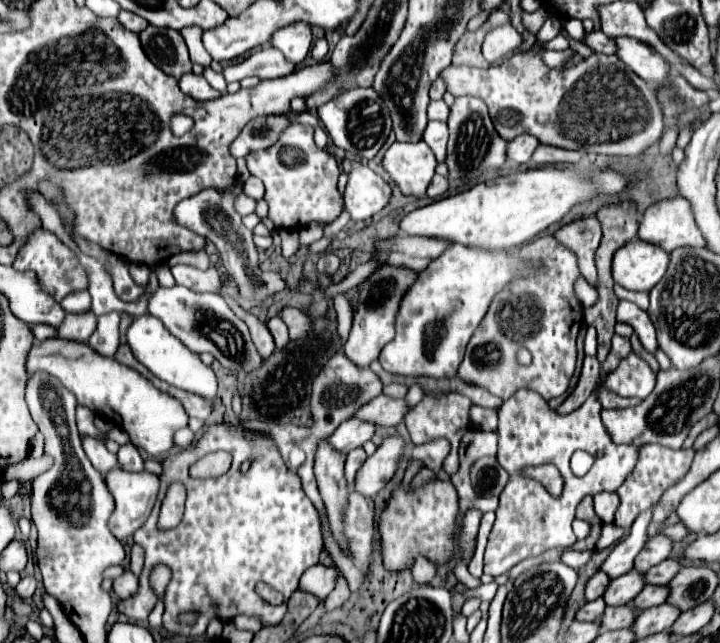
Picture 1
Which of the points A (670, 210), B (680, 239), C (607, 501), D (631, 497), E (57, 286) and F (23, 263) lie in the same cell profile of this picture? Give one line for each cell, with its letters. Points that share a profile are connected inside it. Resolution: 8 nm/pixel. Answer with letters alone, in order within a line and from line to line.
A B
C
D
E F

